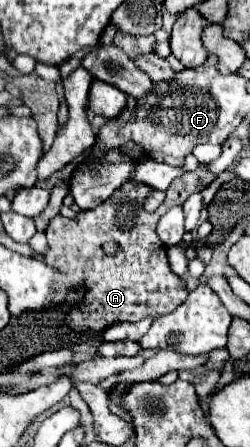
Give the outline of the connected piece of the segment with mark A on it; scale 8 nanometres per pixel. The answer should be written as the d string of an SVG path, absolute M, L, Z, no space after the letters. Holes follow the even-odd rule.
M199 164L195 172L185 172L175 178L167 190L165 202L153 214L145 212L143 200L151 192L145 184L125 182L119 190L113 192L99 208L81 210L75 218L65 218L57 214L45 234L47 234L47 252L43 254L43 262L61 272L63 278L53 288L53 308L59 306L69 292L75 288L83 288L85 294L81 304L71 306L65 320L67 326L79 332L93 330L101 332L115 322L139 322L147 316L159 318L163 314L173 312L179 304L187 300L185 282L171 272L167 262L165 244L159 240L155 226L159 218L173 206L181 206L193 192L201 192L215 180L215 174L207 164ZM117 242L115 254L105 254L103 244Z

